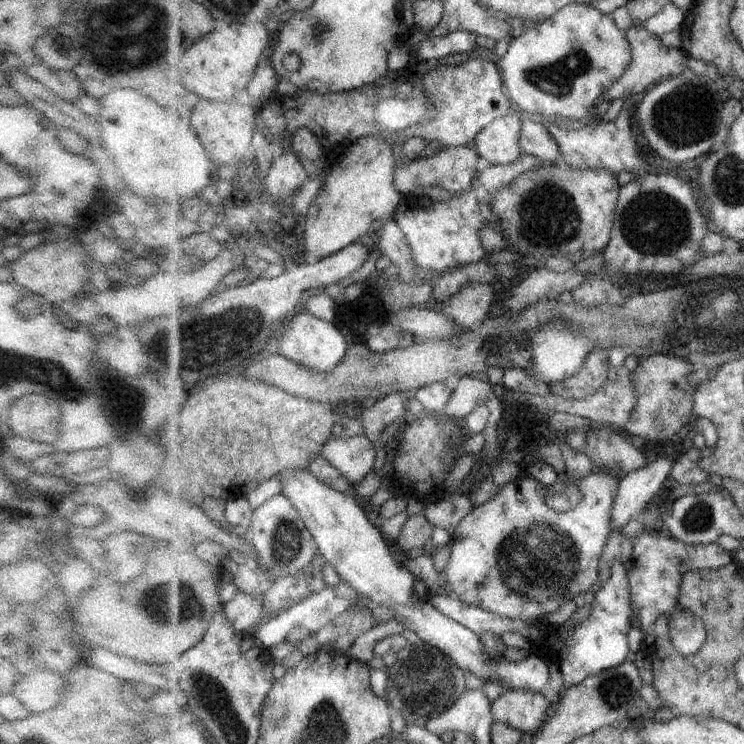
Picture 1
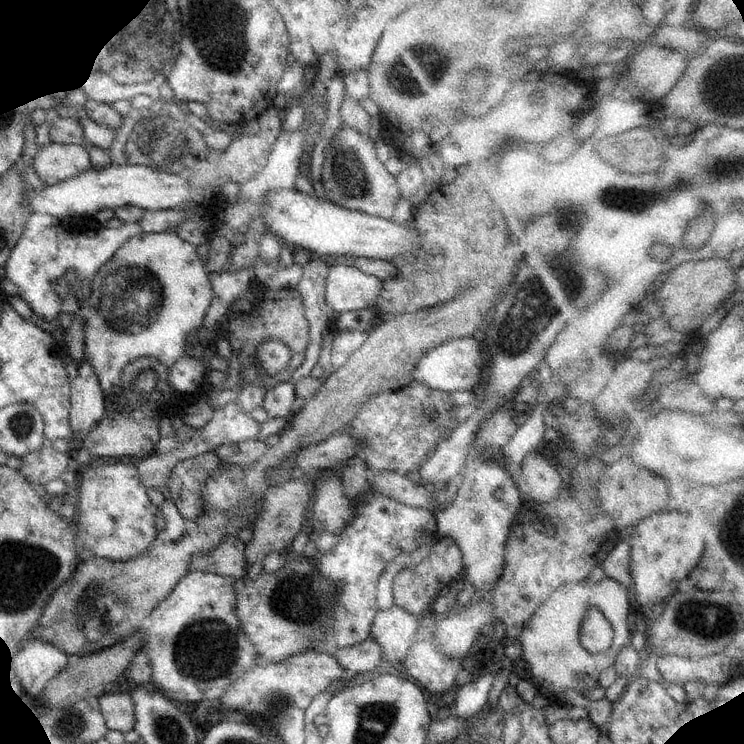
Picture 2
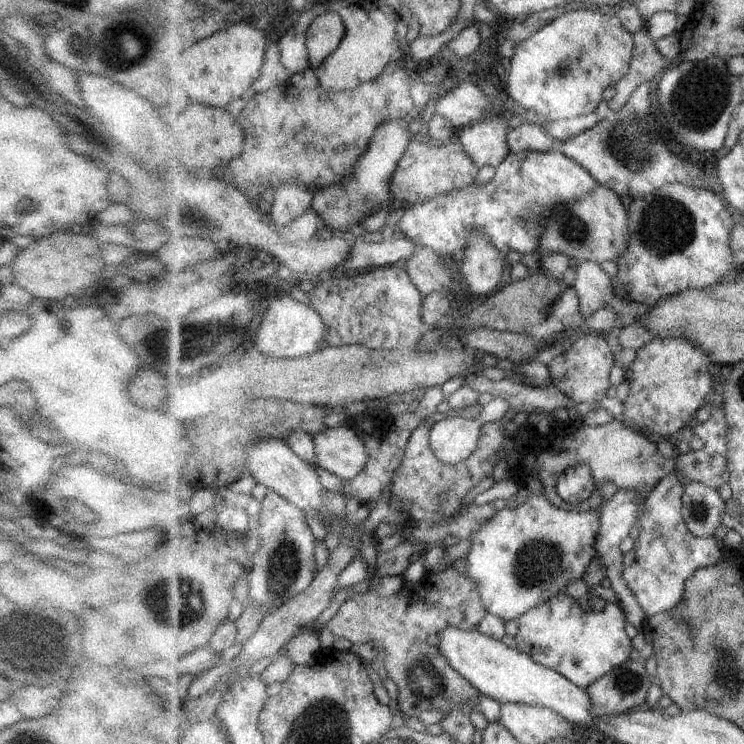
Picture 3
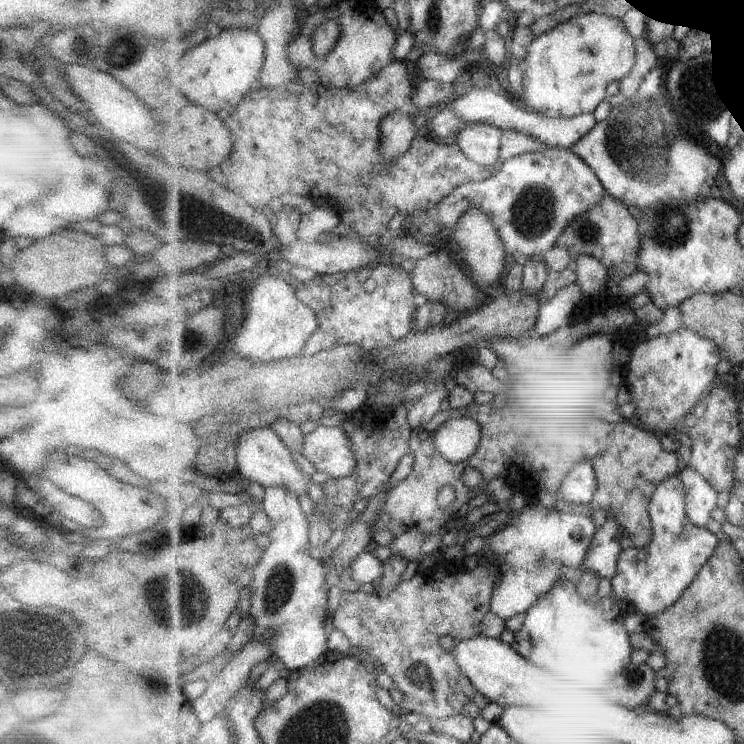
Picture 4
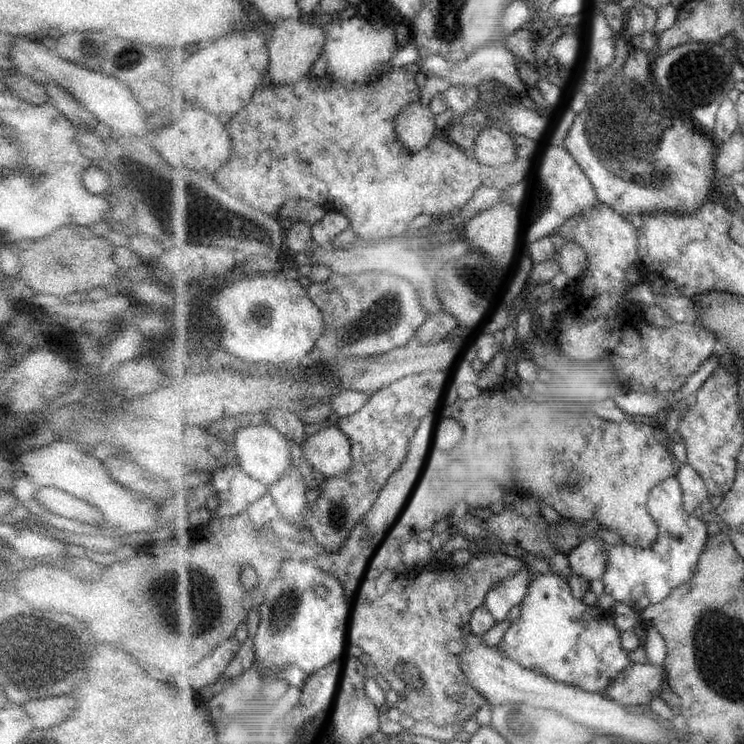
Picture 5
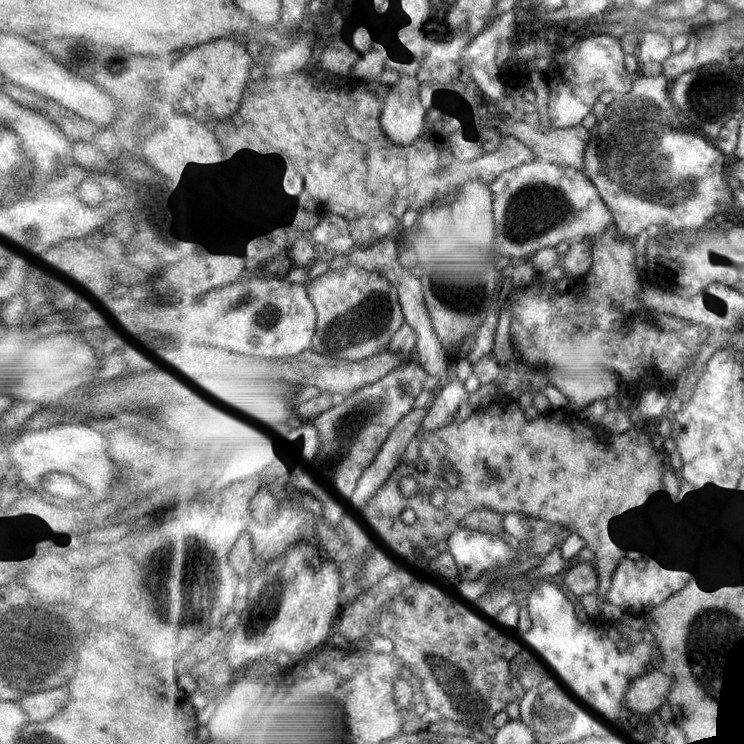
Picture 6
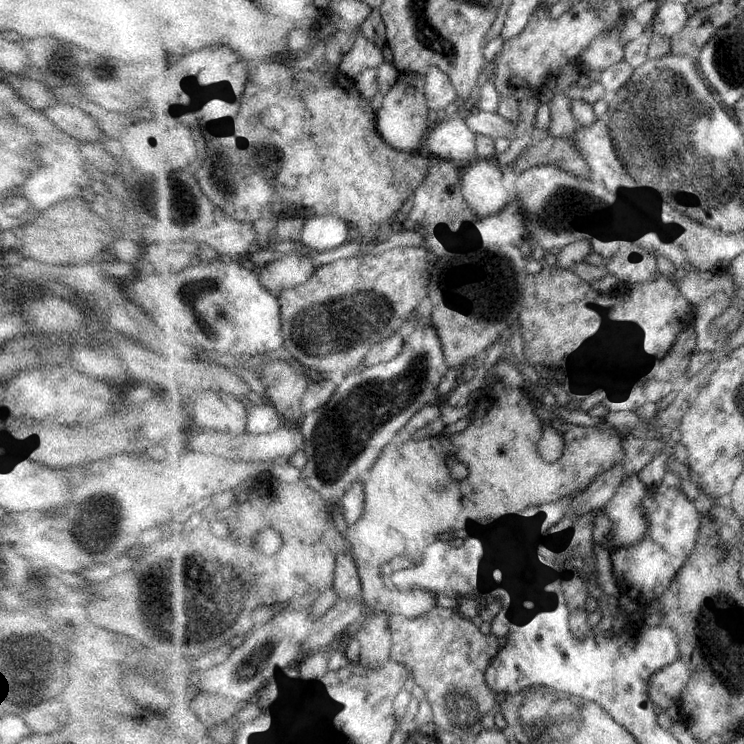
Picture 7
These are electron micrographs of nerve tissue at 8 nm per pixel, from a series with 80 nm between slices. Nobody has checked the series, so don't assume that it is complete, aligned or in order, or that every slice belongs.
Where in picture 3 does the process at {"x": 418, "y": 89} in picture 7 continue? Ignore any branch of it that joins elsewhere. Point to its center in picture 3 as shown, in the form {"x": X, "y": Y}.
{"x": 369, "y": 190}

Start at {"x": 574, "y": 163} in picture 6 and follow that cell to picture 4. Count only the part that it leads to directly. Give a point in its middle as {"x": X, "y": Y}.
{"x": 480, "y": 105}

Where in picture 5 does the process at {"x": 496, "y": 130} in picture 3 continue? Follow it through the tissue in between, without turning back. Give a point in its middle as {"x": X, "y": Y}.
{"x": 496, "y": 146}

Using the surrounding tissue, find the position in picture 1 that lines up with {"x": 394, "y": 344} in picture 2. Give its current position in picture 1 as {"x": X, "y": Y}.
{"x": 339, "y": 384}

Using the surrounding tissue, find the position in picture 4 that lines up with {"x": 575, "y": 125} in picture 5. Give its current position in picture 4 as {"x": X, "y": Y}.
{"x": 597, "y": 133}

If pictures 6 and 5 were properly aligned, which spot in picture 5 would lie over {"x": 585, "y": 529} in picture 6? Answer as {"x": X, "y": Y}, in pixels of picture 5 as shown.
{"x": 587, "y": 515}

